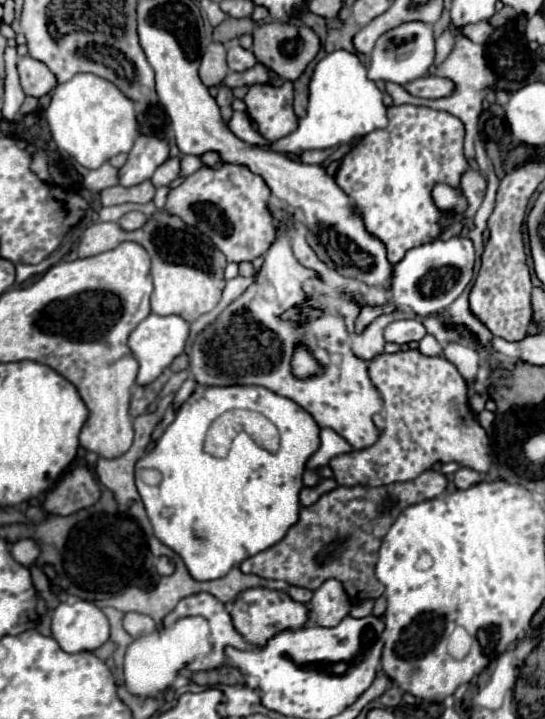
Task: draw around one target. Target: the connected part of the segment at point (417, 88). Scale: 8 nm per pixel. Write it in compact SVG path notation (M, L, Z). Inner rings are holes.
M422 76L404 84L406 92L420 98L442 98L450 94L450 80L438 80L438 76Z

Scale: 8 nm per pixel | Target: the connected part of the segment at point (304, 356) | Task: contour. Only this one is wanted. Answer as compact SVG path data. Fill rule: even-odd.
M296 344L290 364L292 364L292 374L296 378L312 378L322 374L324 370L324 366L314 358L314 354L304 344Z

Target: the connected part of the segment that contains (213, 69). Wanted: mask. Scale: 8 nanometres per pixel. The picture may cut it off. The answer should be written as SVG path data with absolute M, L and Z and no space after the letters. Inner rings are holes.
M212 42L204 56L202 56L202 64L200 64L200 80L204 82L206 88L218 88L224 78L228 76L228 64L226 64L226 48L224 44Z

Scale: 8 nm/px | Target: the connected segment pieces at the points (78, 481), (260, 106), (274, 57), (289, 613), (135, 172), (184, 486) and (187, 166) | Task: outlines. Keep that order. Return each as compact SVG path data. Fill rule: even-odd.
M76 466L56 482L44 496L44 510L50 514L68 516L76 510L88 508L100 500L100 486L96 476L84 466Z
M292 82L282 86L254 84L246 98L250 118L260 124L260 134L268 141L287 136L296 128L296 114L292 110Z
M268 22L260 24L254 30L254 46L252 52L262 62L266 68L270 68L274 74L286 78L286 80L296 80L306 66L316 58L320 50L320 38L314 34L312 28L304 24L290 24L290 22Z
M248 588L236 596L236 600L228 608L234 628L238 634L244 636L248 644L262 644L270 636L286 630L286 628L300 628L308 620L308 608L296 600L292 600L286 592L268 590L268 588Z
M138 136L128 154L126 164L120 168L120 184L136 186L152 178L154 170L170 156L170 144L162 136Z
M204 386L196 390L178 410L174 422L164 430L164 434L156 440L154 448L136 462L136 486L142 502L146 506L148 518L154 526L156 538L172 548L184 560L188 572L196 580L216 580L226 576L234 564L244 562L258 552L264 552L278 544L286 532L298 522L300 516L300 492L304 488L302 474L306 470L306 462L320 446L320 428L314 418L294 404L294 400L286 396L278 396L262 386ZM234 408L256 410L264 414L280 432L280 448L278 452L268 452L260 444L252 440L248 432L238 432L232 440L226 458L212 458L204 452L206 430L208 426L224 412ZM158 470L162 480L154 486L144 484L142 472Z
M182 156L182 172L180 172L180 176L190 176L202 166L206 166L206 164L198 156Z

